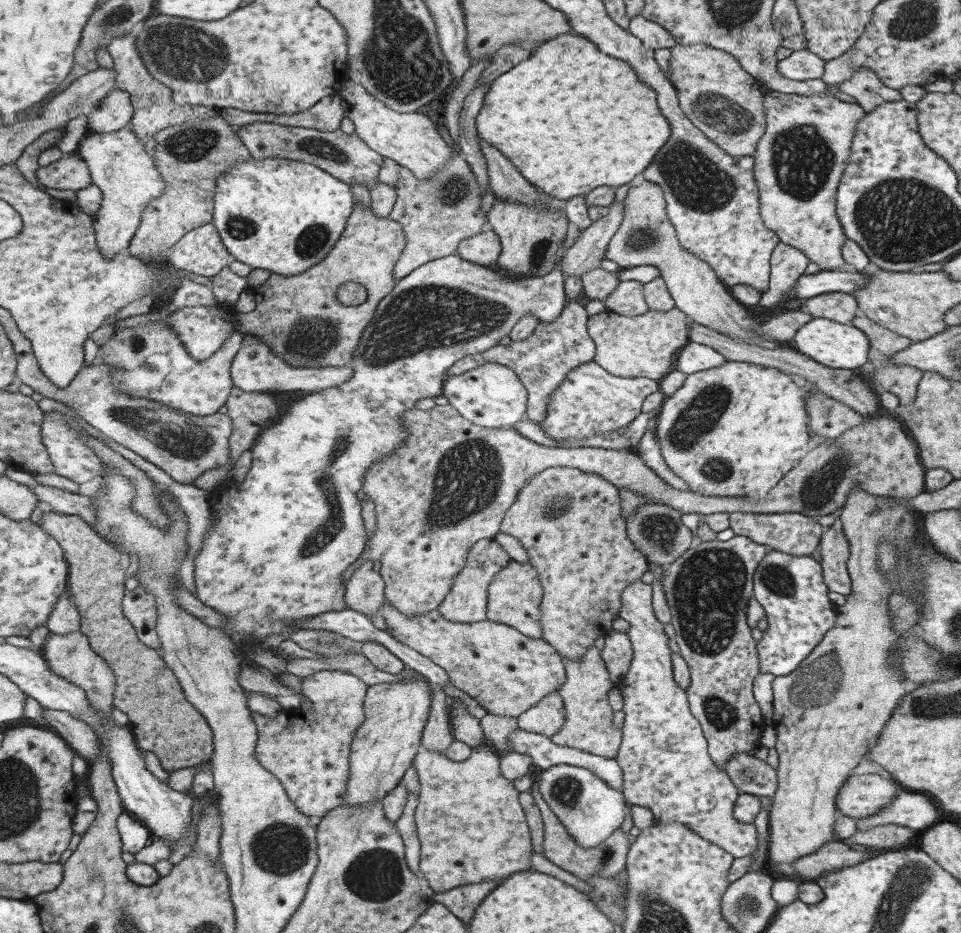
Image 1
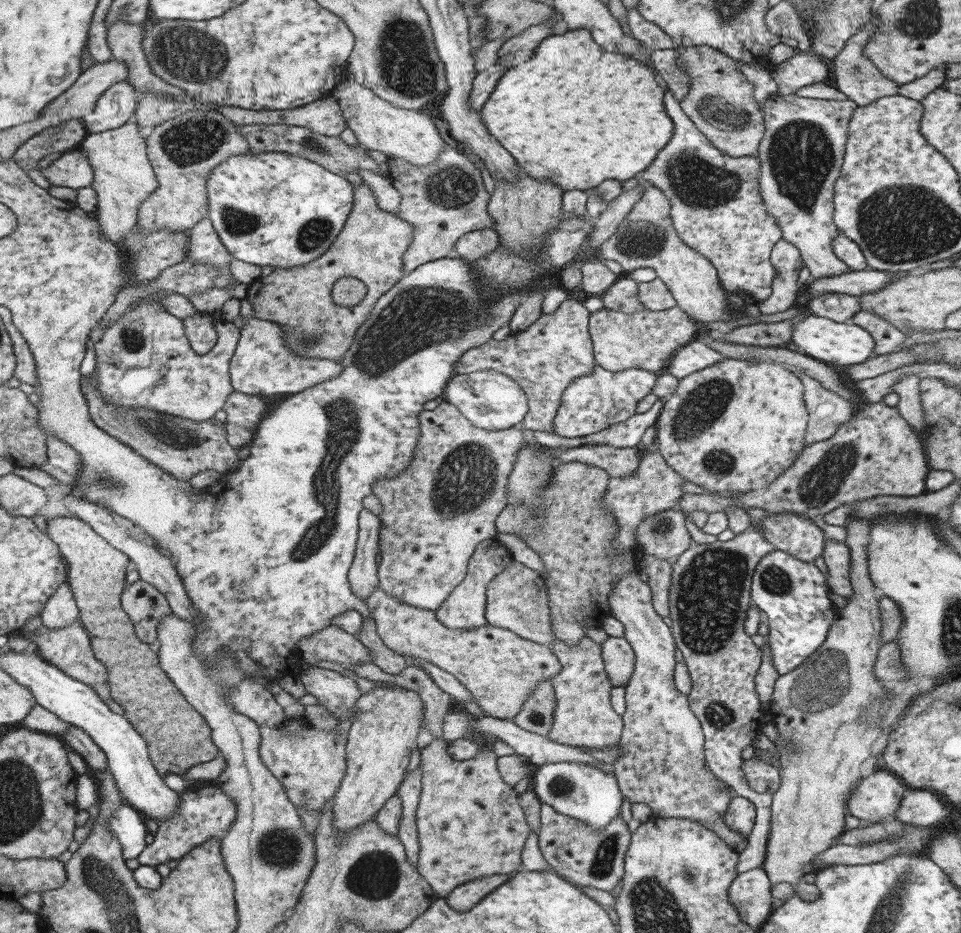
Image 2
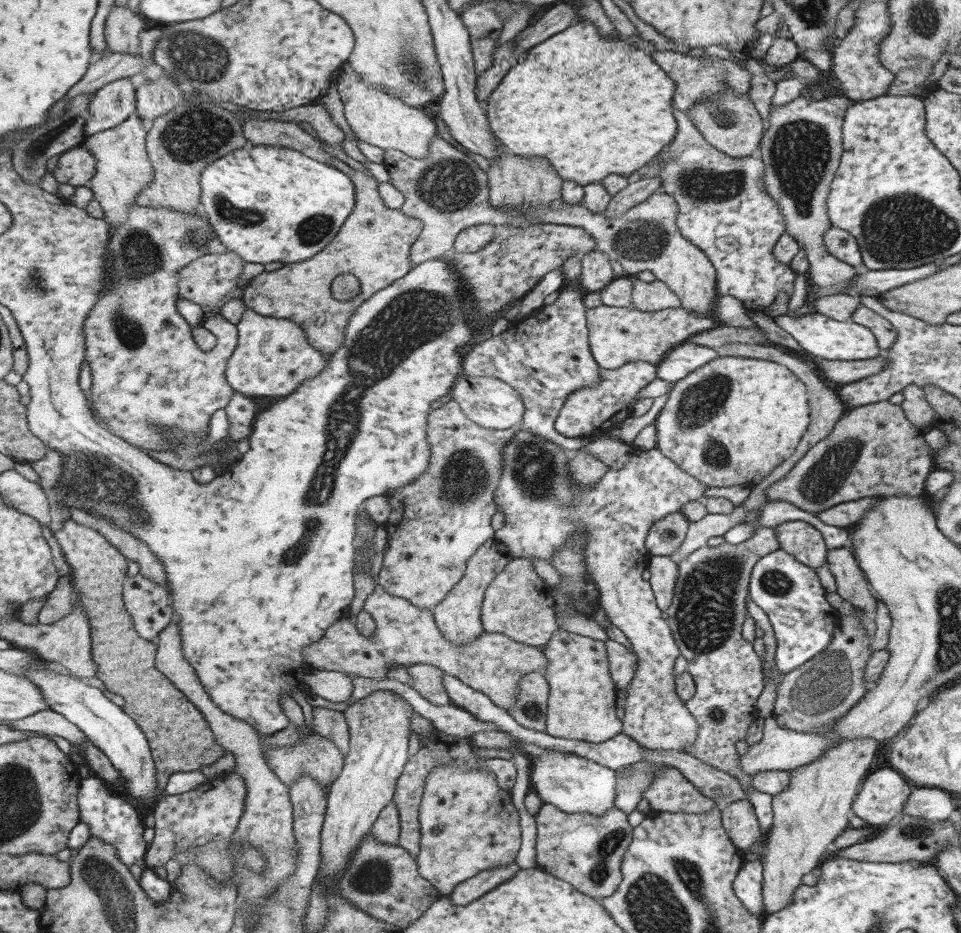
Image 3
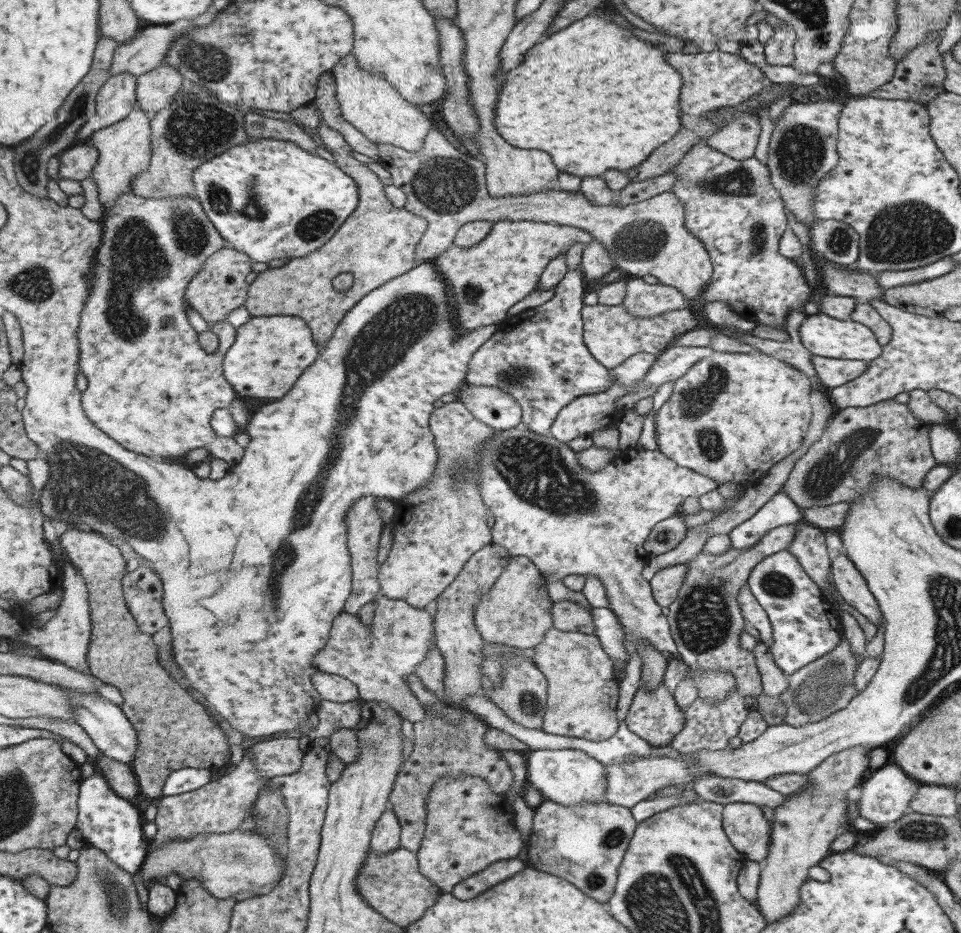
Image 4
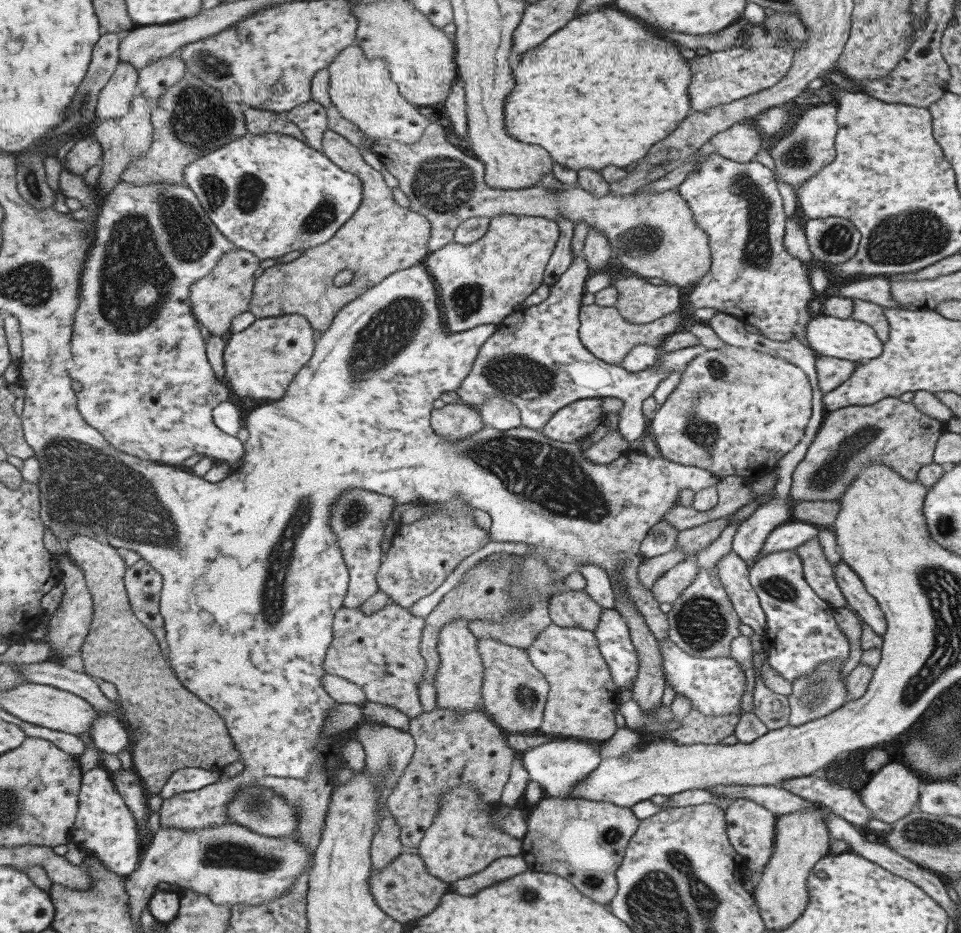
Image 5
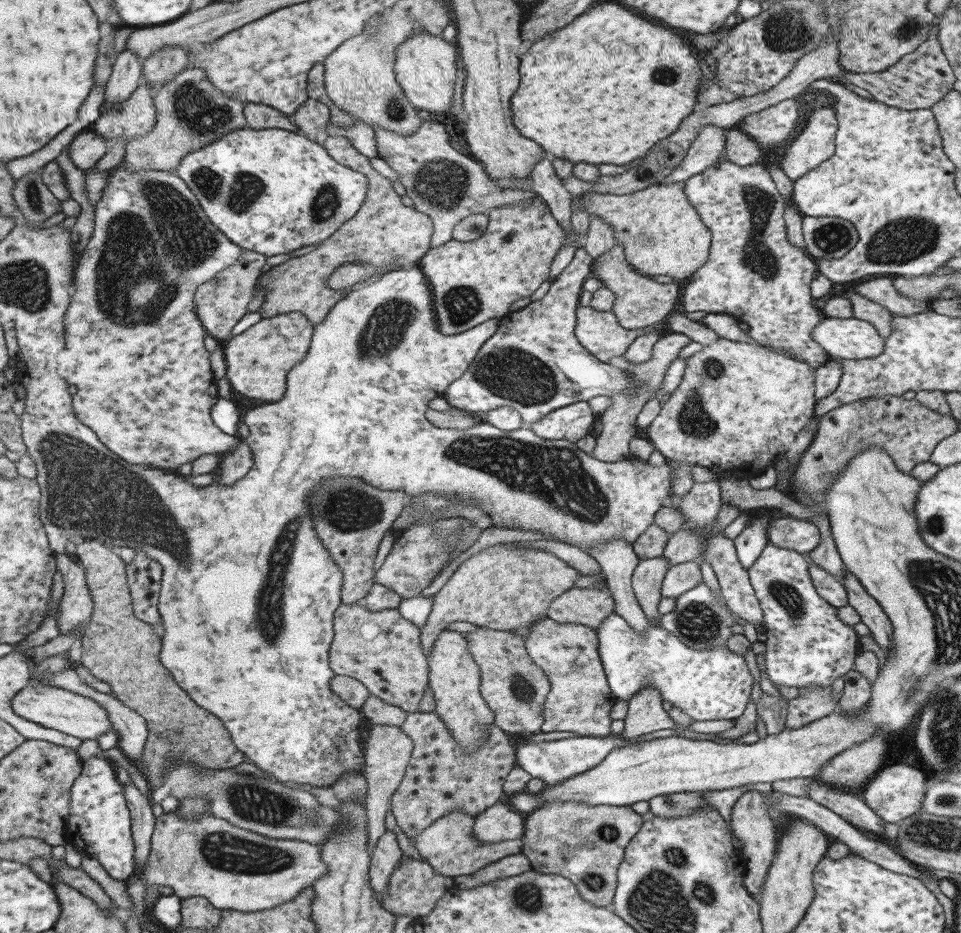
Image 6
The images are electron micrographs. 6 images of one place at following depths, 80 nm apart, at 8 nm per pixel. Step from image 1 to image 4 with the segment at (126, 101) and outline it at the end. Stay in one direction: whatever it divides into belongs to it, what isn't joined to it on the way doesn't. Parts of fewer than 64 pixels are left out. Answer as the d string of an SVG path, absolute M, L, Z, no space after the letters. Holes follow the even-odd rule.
M124 72L111 76L97 95L96 116L82 126L74 146L87 142L98 130L125 120L138 107L137 89L137 75Z

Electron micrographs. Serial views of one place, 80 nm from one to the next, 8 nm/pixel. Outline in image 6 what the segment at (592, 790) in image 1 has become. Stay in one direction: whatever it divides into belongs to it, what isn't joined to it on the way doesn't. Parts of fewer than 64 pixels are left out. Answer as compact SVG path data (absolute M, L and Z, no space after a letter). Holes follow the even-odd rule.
M619 735L607 737L576 737L565 740L551 740L535 743L523 742L514 748L515 766L522 768L531 776L531 779L539 779L546 786L553 787L557 783L563 783L575 775L579 775L595 765L599 764L609 752L615 748L625 747L625 740Z

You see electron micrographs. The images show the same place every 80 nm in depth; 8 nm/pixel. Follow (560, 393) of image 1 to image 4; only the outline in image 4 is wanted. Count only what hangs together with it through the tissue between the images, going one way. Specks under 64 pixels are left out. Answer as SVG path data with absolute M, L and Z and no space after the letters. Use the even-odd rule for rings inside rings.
M638 352L633 356L626 358L626 360L619 365L619 367L611 369L611 375L617 379L607 390L599 391L595 394L586 394L571 399L563 408L559 409L554 421L551 423L549 434L550 436L544 436L535 434L534 432L527 431L523 427L513 427L507 430L498 431L495 436L490 436L485 442L482 442L482 446L478 448L476 452L476 467L478 468L478 489L483 506L487 510L488 514L494 517L493 526L490 528L491 542L502 546L507 554L510 556L523 556L528 558L541 574L545 572L546 586L544 591L547 592L551 602L557 602L559 600L570 600L576 602L579 606L586 608L589 606L585 600L584 594L581 591L575 592L567 589L561 583L561 579L567 574L592 574L597 580L601 581L603 588L605 589L605 596L607 597L607 608L617 617L618 623L622 626L622 631L631 640L646 640L651 642L652 648L658 650L661 656L665 657L665 660L669 661L672 658L678 657L678 652L670 635L668 622L666 616L661 615L661 607L654 601L652 592L650 591L650 584L642 577L642 568L650 561L651 556L647 554L646 550L642 547L646 541L647 535L650 533L652 526L659 521L665 520L675 513L679 512L680 504L690 496L699 500L700 509L705 511L723 511L724 498L718 493L716 489L716 482L713 482L710 478L697 474L692 470L677 466L670 458L667 458L664 454L661 454L657 449L645 450L642 448L625 448L618 456L615 456L605 468L598 470L597 472L589 472L585 470L575 458L575 452L571 451L565 443L569 440L573 440L576 436L581 434L590 436L593 432L600 430L601 428L618 423L623 419L623 412L619 411L616 407L615 401L626 394L626 388L628 386L634 386L637 381L643 379L643 375L649 371L649 368L654 364L655 356L647 354L646 352Z

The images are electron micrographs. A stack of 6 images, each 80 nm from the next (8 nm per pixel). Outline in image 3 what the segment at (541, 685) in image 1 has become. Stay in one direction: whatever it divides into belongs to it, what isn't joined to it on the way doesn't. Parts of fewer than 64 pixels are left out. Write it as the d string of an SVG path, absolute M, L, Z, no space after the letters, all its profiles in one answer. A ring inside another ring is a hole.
M384 549L371 558L369 573L377 584L373 594L368 597L379 597L379 620L377 632L373 638L362 634L358 629L356 619L350 615L342 617L326 630L326 636L321 641L307 645L306 662L313 669L336 670L348 675L364 676L381 679L389 677L390 668L399 665L406 670L414 669L421 664L432 664L443 673L456 676L463 684L484 694L497 709L507 712L515 704L520 676L530 672L543 672L546 668L546 658L542 648L532 647L514 641L501 633L482 631L474 641L456 648L444 639L442 631L434 622L431 610L420 609L407 599L387 594L378 584L378 572L381 568Z

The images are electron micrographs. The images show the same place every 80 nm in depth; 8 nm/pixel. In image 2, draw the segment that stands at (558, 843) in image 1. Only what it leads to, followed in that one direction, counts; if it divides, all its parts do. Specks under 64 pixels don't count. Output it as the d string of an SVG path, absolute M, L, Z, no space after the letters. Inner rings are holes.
M540 803L539 818L540 827L537 832L539 852L545 862L561 876L564 876L566 881L570 881L575 886L592 886L609 892L621 880L624 873L625 852L630 842L630 832L627 829L626 822L620 815L612 818L610 824L602 832L596 832L594 828L584 824L584 822L580 822L580 820L555 812L551 806L545 803Z

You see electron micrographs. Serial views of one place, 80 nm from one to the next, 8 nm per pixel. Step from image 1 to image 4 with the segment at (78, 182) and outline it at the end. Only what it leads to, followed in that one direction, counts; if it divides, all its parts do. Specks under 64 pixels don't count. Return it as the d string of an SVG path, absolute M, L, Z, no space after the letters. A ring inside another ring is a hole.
M88 140L53 157L48 164L48 175L57 181L63 178L85 180L94 172L99 157L99 149Z

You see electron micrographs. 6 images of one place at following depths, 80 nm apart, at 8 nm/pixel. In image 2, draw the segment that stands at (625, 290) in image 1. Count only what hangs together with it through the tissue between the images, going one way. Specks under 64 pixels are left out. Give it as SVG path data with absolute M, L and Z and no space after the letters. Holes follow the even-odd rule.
M620 277L601 294L602 307L625 314L640 312L643 306L637 300L637 282Z

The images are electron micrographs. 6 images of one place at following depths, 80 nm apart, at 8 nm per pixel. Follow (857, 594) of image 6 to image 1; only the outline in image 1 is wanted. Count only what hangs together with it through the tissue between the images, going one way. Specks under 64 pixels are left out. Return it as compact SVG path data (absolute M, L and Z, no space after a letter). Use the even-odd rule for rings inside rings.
M839 526L824 528L819 539L819 556L822 579L831 592L847 596L850 590L850 576L846 571L848 542Z

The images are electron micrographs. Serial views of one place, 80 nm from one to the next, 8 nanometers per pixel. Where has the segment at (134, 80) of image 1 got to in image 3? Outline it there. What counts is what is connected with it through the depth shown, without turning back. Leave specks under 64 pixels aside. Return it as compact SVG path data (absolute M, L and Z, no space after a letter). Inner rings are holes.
M112 6L107 23L105 23L106 39L112 53L132 52L141 54L139 34L152 24L145 16L137 14L126 6Z

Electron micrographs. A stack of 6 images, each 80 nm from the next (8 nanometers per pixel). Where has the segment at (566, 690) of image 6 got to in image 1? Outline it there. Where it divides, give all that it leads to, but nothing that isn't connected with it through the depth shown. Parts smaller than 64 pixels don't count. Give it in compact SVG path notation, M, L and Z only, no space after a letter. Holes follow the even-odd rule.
M593 645L580 658L561 658L566 678L556 692L563 701L563 725L551 737L553 745L577 749L605 759L615 758L621 729L613 727L613 712L607 705L607 692L613 686L600 651Z

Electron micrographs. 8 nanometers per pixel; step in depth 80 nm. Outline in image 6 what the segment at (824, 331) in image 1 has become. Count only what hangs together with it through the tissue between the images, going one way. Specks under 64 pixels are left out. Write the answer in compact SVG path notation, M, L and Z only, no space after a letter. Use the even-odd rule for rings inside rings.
M825 317L814 326L811 338L830 358L861 360L877 356L884 347L872 324L856 318Z

